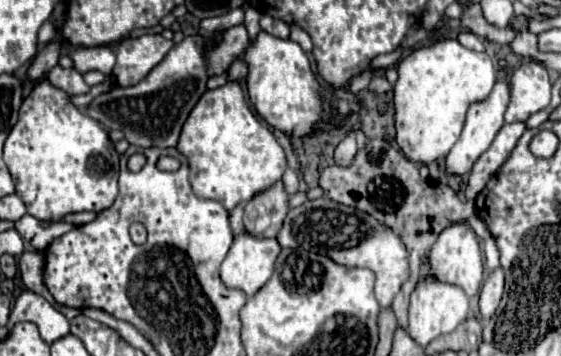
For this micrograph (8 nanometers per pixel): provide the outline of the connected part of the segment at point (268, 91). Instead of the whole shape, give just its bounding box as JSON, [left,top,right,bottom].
[244,30,320,136]

